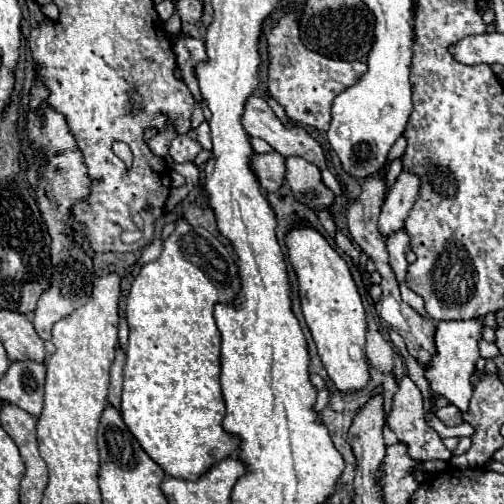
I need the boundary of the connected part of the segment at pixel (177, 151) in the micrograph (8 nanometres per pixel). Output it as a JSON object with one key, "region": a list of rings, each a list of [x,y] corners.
{"region":[[[189,129],[187,133],[177,135],[177,139],[173,139],[169,155],[177,163],[187,163],[187,161],[193,161],[199,151],[201,151],[201,145],[197,141],[197,133],[195,133],[195,129]]]}

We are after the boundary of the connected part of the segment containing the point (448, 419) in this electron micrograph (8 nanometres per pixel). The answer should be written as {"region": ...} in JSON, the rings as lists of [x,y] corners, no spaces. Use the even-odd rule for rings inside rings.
{"region":[[[447,405],[443,409],[437,409],[435,415],[447,426],[457,426],[464,421],[459,417],[459,409],[455,405]]]}

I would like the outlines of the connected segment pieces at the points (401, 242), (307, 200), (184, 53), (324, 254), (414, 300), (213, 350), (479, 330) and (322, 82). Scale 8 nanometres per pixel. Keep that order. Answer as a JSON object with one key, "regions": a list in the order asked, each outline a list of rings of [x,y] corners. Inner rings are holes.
{"regions":[[[[405,229],[395,231],[393,235],[389,235],[387,239],[387,251],[389,251],[389,263],[397,275],[399,283],[405,283],[405,271],[407,271],[407,261],[405,255],[409,251],[409,235]]],[[[287,157],[287,185],[291,187],[297,201],[313,209],[315,213],[331,209],[335,205],[335,193],[325,187],[321,181],[321,171],[301,159],[301,157]]],[[[179,37],[177,43],[173,45],[173,51],[177,57],[177,65],[181,67],[183,82],[195,100],[203,106],[195,70],[197,63],[201,59],[205,59],[205,43],[201,39],[195,39],[195,37]]],[[[309,225],[293,229],[287,239],[289,261],[297,273],[303,317],[309,325],[319,357],[329,379],[341,393],[357,393],[369,383],[369,363],[365,357],[367,319],[345,259],[327,243],[327,239]]],[[[401,285],[399,289],[401,289],[401,299],[403,299],[407,305],[411,305],[419,315],[425,315],[425,307],[423,307],[423,303],[421,303],[421,297],[419,297],[417,293],[413,293],[407,285]]],[[[189,225],[189,233],[179,231],[165,239],[159,259],[141,267],[127,297],[129,345],[123,369],[121,415],[143,451],[169,477],[195,481],[237,449],[237,439],[221,427],[225,417],[225,401],[219,385],[221,333],[213,319],[213,305],[237,291],[237,265],[229,249],[207,229]]],[[[471,319],[471,321],[441,321],[437,323],[435,333],[435,347],[437,353],[431,359],[431,363],[425,367],[425,375],[431,383],[431,397],[445,395],[451,401],[459,401],[461,411],[465,411],[469,399],[471,399],[471,383],[469,377],[475,371],[475,363],[479,359],[479,339],[483,335],[483,319]]],[[[289,7],[287,13],[279,19],[279,23],[271,29],[267,37],[269,55],[271,55],[269,91],[271,91],[271,97],[285,109],[289,119],[327,131],[331,123],[333,99],[363,77],[363,73],[367,71],[367,63],[363,61],[349,63],[341,59],[329,59],[305,49],[299,39],[299,29],[295,19],[297,19],[297,13]]]]}

